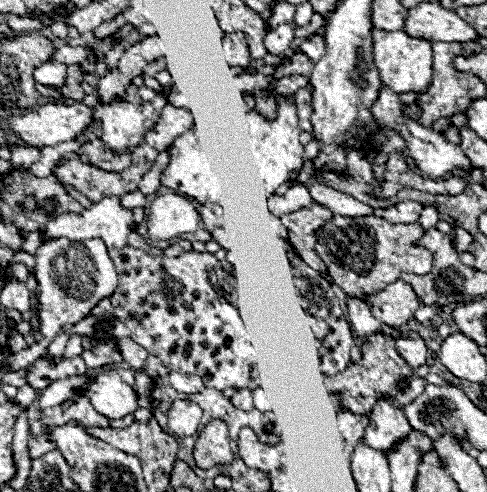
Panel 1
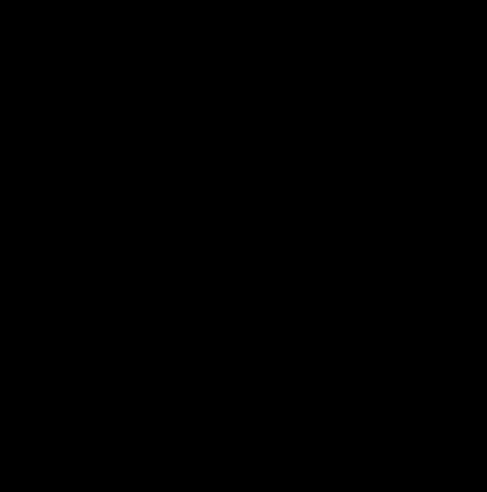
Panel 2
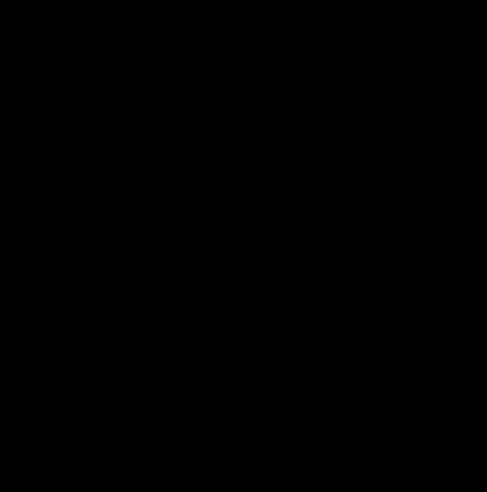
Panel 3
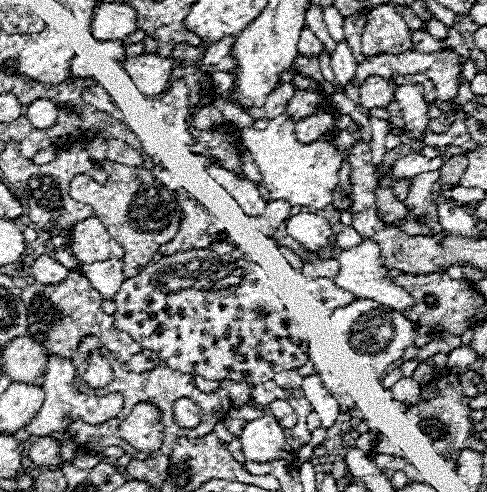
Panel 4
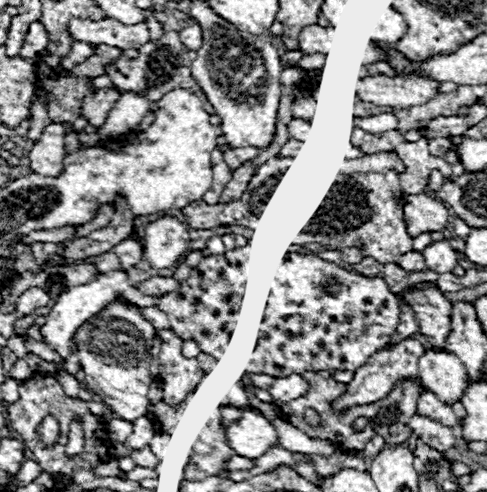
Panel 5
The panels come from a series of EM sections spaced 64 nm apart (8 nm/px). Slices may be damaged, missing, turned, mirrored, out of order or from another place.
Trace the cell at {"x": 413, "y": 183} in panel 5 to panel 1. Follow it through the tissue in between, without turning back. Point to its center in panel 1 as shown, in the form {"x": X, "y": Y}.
{"x": 449, "y": 281}

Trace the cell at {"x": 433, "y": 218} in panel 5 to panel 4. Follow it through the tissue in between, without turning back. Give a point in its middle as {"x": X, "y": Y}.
{"x": 90, "y": 244}

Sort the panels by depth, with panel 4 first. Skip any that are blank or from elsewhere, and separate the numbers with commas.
4, 1, 5

